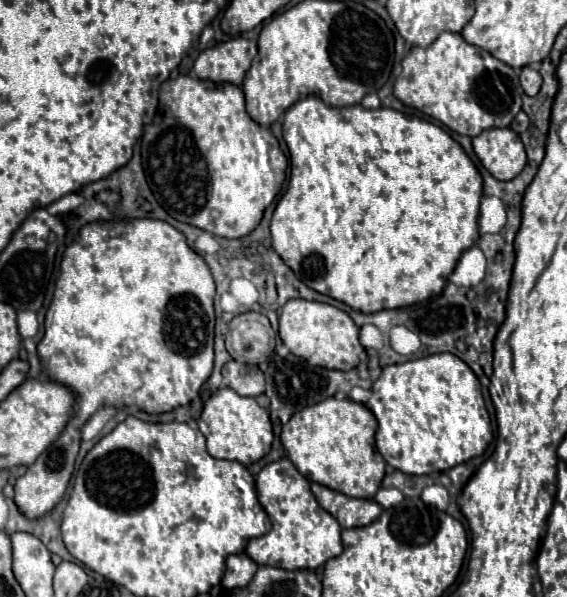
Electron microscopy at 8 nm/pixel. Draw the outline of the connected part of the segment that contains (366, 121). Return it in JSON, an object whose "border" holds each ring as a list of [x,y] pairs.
{"border":[[[306,96],[304,100],[298,100],[296,104],[292,104],[284,116],[284,140],[288,144],[288,150],[290,150],[290,182],[288,182],[288,190],[284,192],[284,196],[278,200],[276,204],[276,210],[274,210],[274,216],[270,221],[270,235],[272,239],[272,248],[278,252],[278,256],[294,270],[294,274],[306,284],[310,286],[312,290],[320,292],[320,294],[326,294],[326,296],[332,296],[344,304],[348,304],[350,308],[354,310],[360,310],[360,312],[378,312],[378,310],[384,310],[384,308],[402,308],[402,306],[408,306],[408,304],[416,304],[416,302],[422,302],[422,300],[428,300],[432,296],[436,296],[438,292],[442,292],[442,288],[446,286],[448,282],[448,276],[452,274],[452,268],[456,266],[456,260],[460,258],[460,254],[464,250],[468,250],[472,244],[476,244],[476,240],[480,238],[478,234],[478,208],[480,208],[480,196],[482,196],[482,176],[478,172],[478,168],[474,166],[474,162],[468,158],[468,154],[464,152],[464,148],[446,132],[442,130],[440,126],[424,120],[424,118],[418,118],[418,116],[412,116],[408,118],[406,114],[394,110],[394,108],[376,108],[376,110],[368,110],[368,108],[362,108],[360,104],[356,106],[344,106],[344,108],[334,108],[334,106],[328,106],[326,102],[322,102],[318,96]]]}

